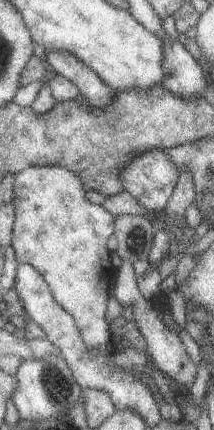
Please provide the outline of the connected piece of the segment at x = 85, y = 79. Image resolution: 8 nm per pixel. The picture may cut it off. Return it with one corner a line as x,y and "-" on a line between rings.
45,50
47,63
59,76
73,81
80,90
83,100
97,108
106,107
116,95
108,84
99,78
71,51

